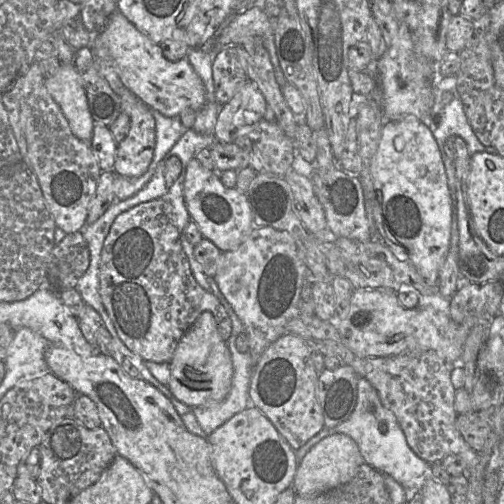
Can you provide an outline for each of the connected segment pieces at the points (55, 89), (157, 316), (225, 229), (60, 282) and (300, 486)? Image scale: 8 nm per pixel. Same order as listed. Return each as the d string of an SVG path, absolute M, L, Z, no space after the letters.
M62 64L53 76L45 78L45 87L60 107L73 135L90 144L94 121L81 77L74 64Z
M162 198L136 205L114 219L101 249L99 294L120 340L145 361L169 364L185 332L205 311L213 314L224 341L231 335L232 322L225 308L211 291L203 289L195 280L173 222L172 206Z
M195 157L186 167L183 193L190 218L198 226L203 238L210 240L221 252L236 249L253 228L246 194L236 188L225 187L219 174L205 169Z
M82 232L66 234L51 251L45 287L55 290L75 288L89 263L89 249Z
M334 433L316 443L298 464L292 487L296 494L323 493L349 482L364 462L356 442L345 434Z

